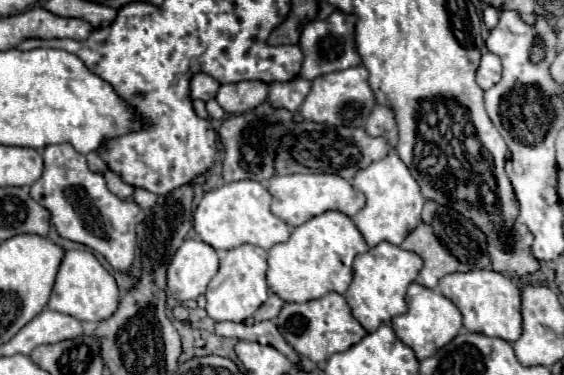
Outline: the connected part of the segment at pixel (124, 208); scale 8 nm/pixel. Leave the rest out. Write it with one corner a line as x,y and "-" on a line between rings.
52,144
44,152
44,174
30,186
30,196
52,212
52,224
58,234
100,252
112,268
124,272
130,268
136,250
136,224
144,220
144,210
136,202
116,198
100,174
90,172
86,158
70,144

